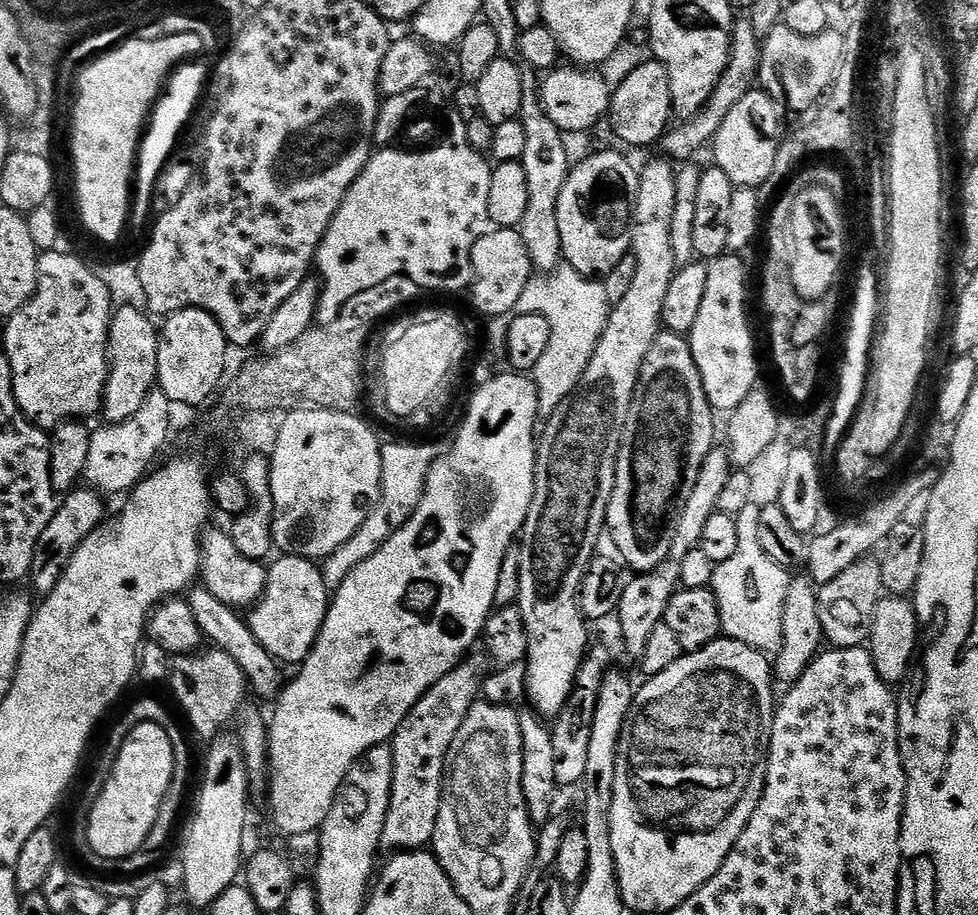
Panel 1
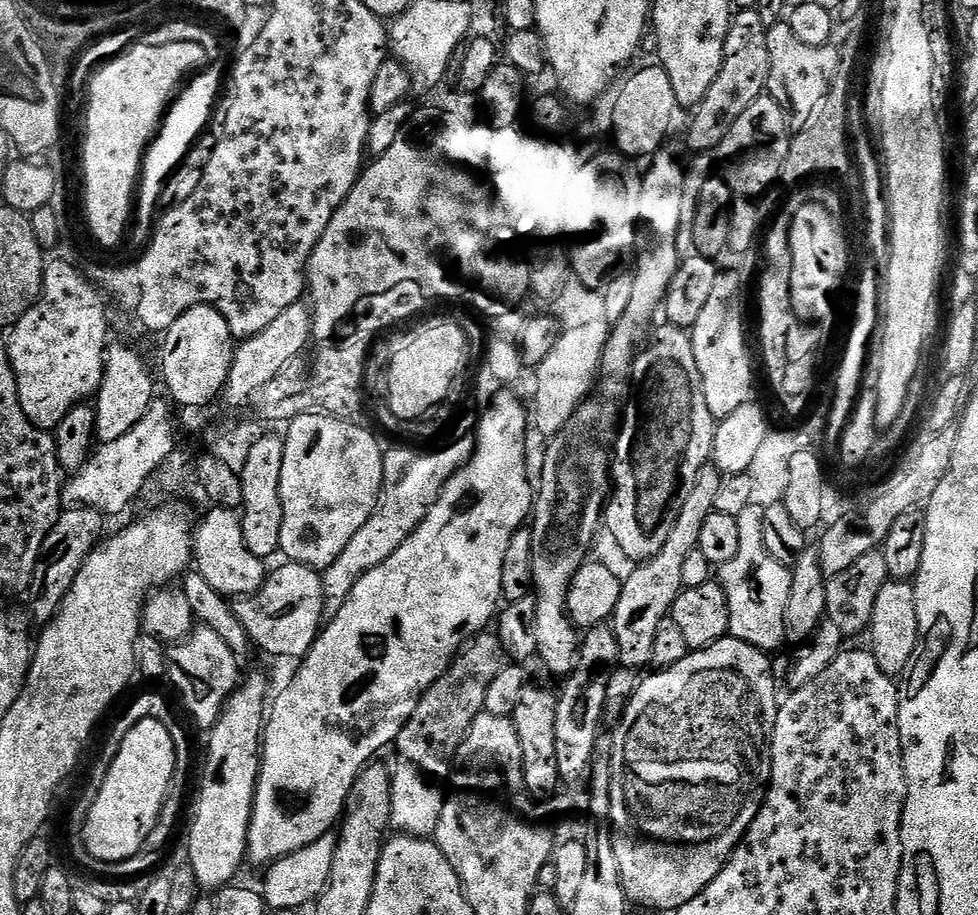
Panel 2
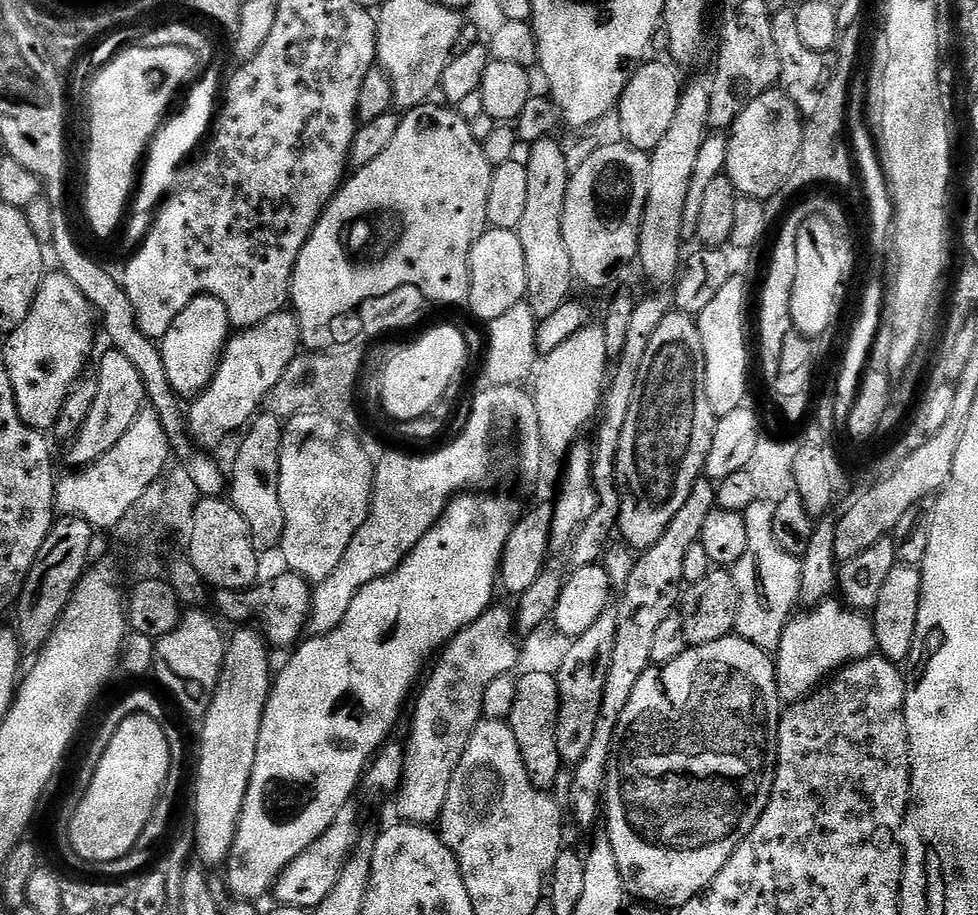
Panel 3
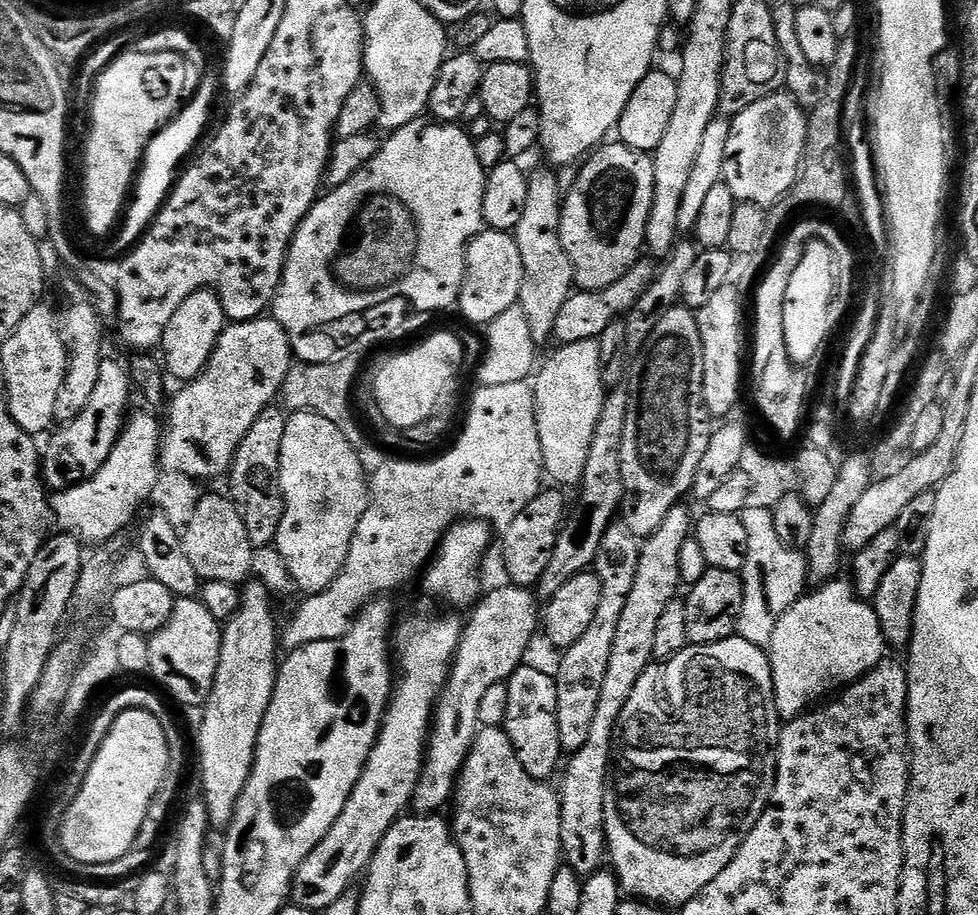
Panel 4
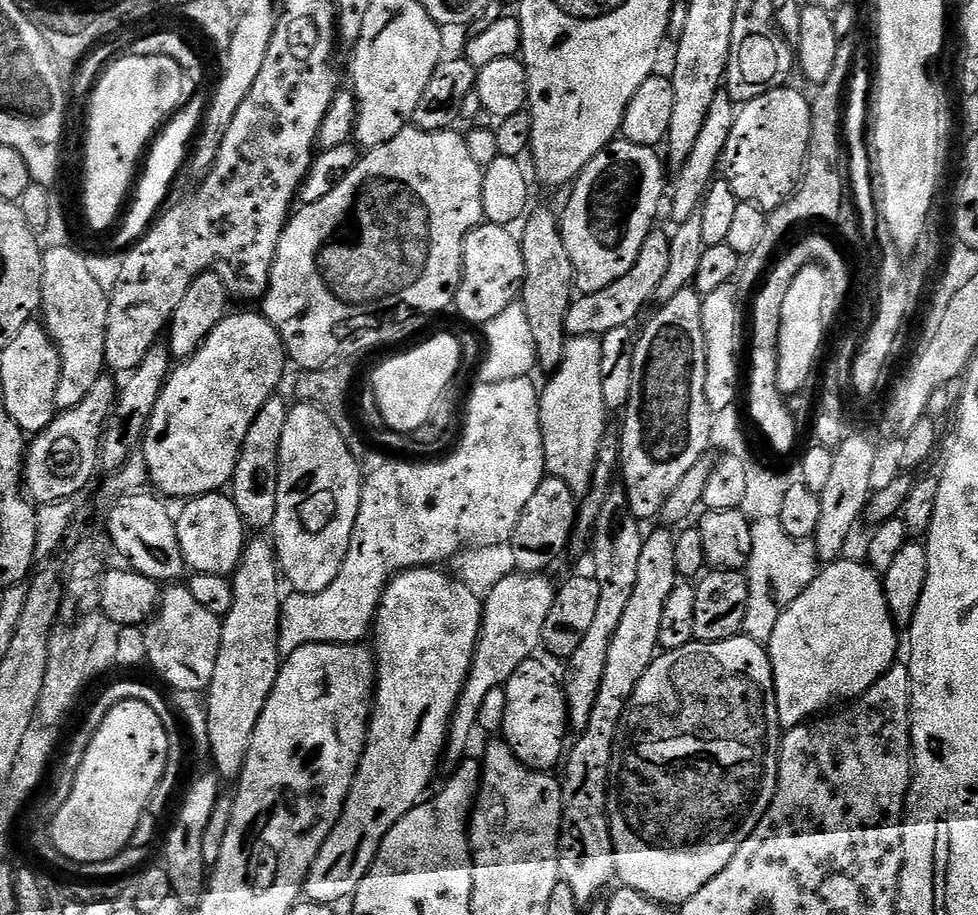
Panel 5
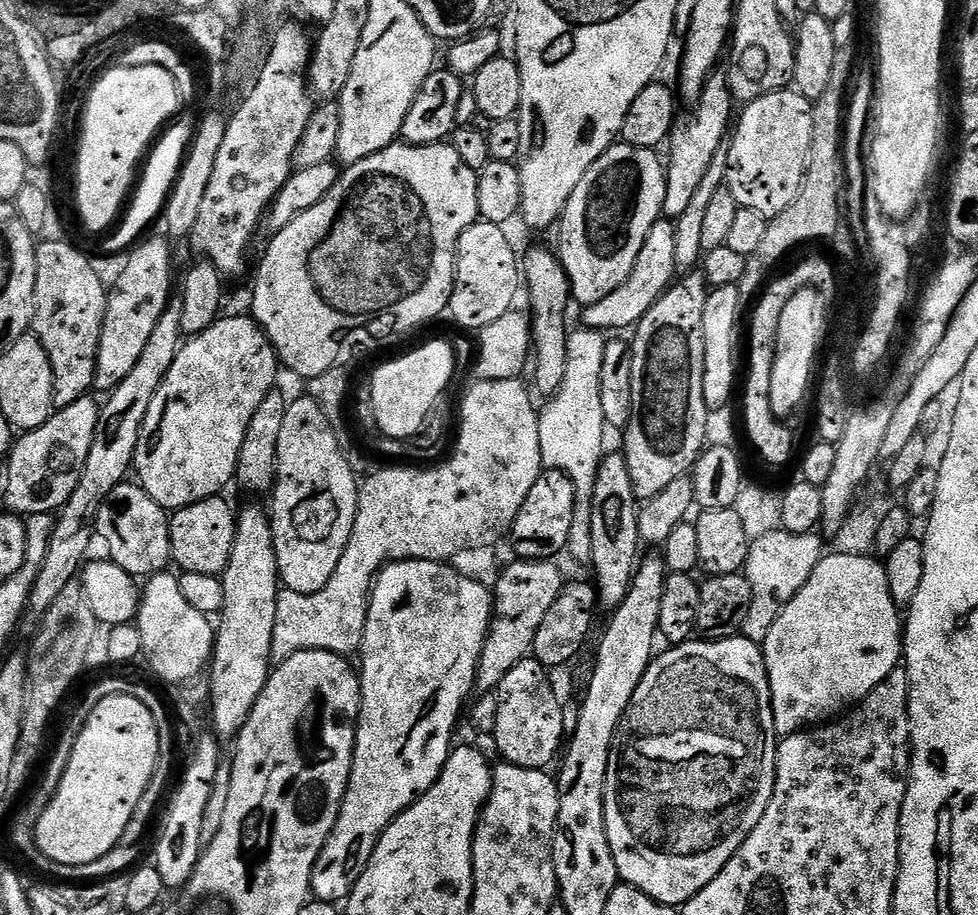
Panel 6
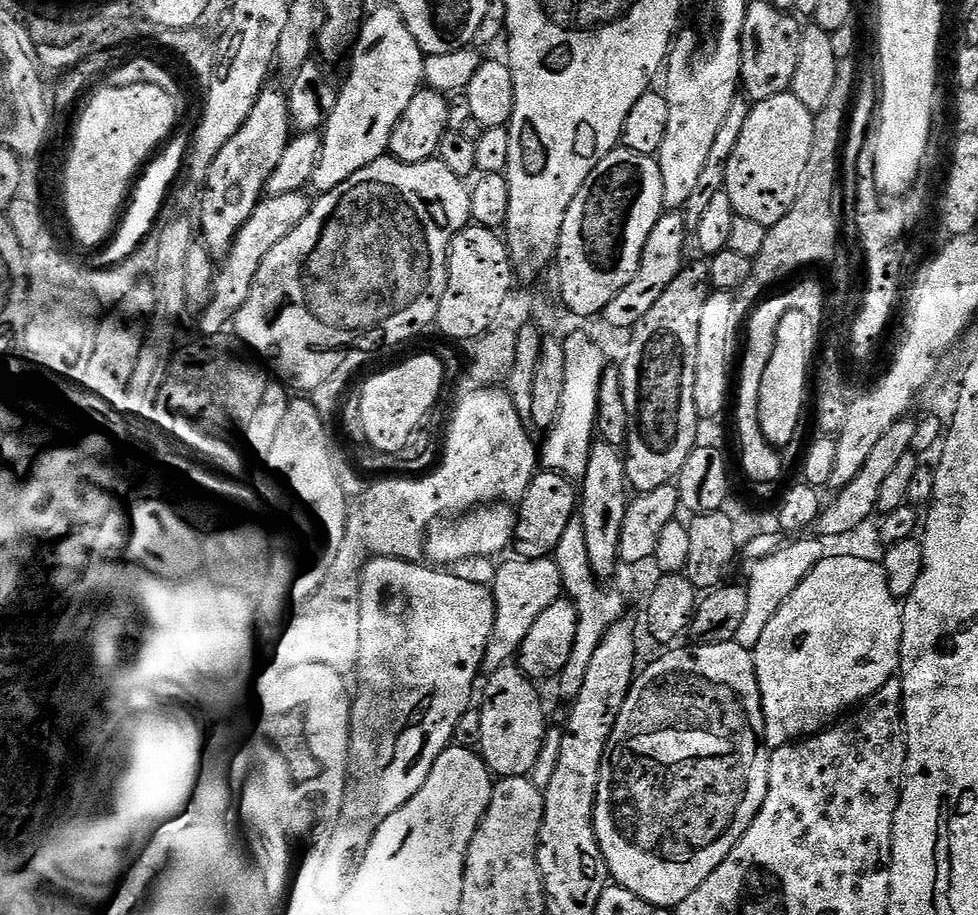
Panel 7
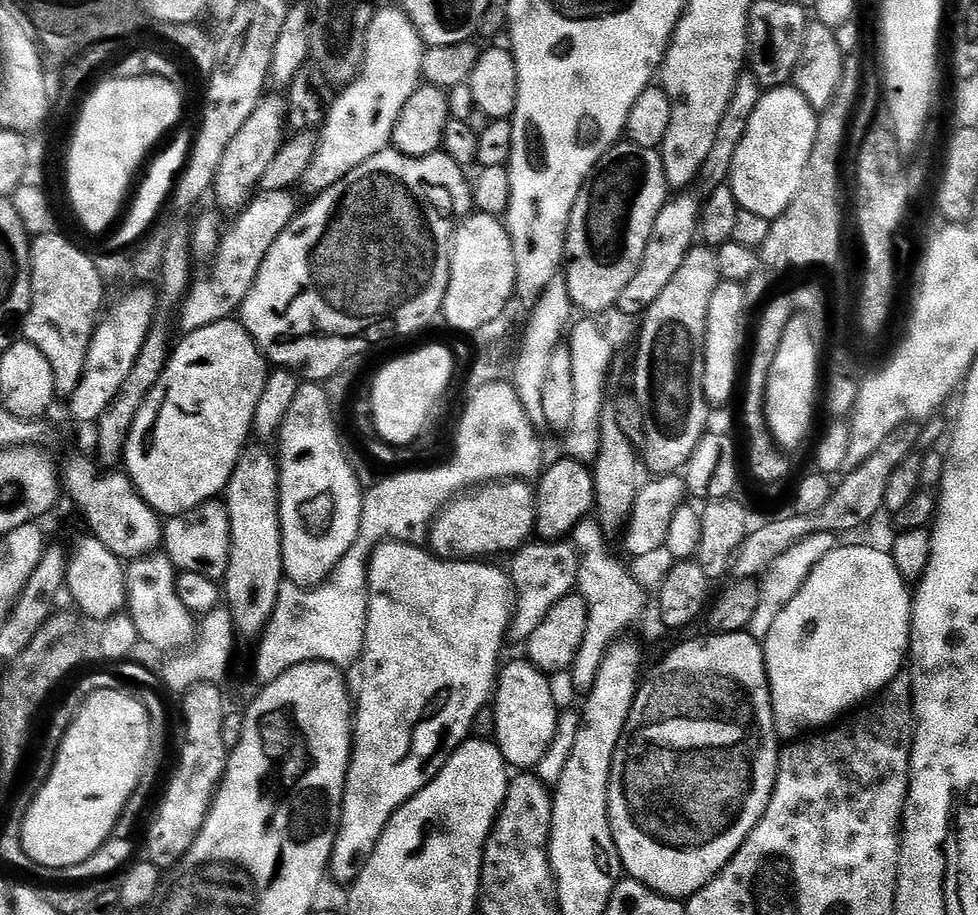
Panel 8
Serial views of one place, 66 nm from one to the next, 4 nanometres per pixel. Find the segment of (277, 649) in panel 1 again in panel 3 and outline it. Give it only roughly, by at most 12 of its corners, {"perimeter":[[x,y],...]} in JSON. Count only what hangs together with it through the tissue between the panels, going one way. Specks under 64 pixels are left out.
{"perimeter":[[285,571],[242,592],[219,589],[233,625],[255,622],[273,649],[301,639],[313,589]]}

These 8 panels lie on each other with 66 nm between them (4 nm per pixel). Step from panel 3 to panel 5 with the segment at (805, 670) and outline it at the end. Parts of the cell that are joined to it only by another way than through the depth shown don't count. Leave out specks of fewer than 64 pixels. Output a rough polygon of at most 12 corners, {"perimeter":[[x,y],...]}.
{"perimeter":[[841,558],[766,651],[781,729],[855,700],[902,640],[881,573]]}

